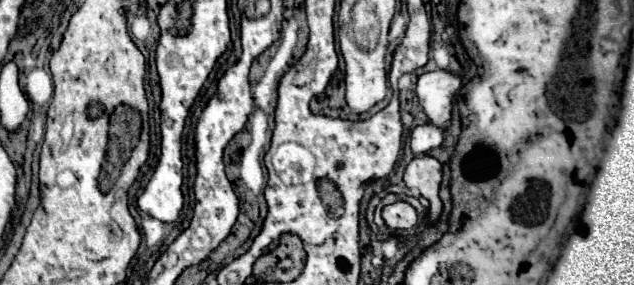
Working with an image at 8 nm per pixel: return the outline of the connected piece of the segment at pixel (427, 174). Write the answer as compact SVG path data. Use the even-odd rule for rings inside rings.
M419 155L415 157L407 169L403 183L409 189L419 191L427 201L429 201L429 211L431 211L431 221L437 221L443 203L439 196L441 185L441 163L431 157L431 155Z

